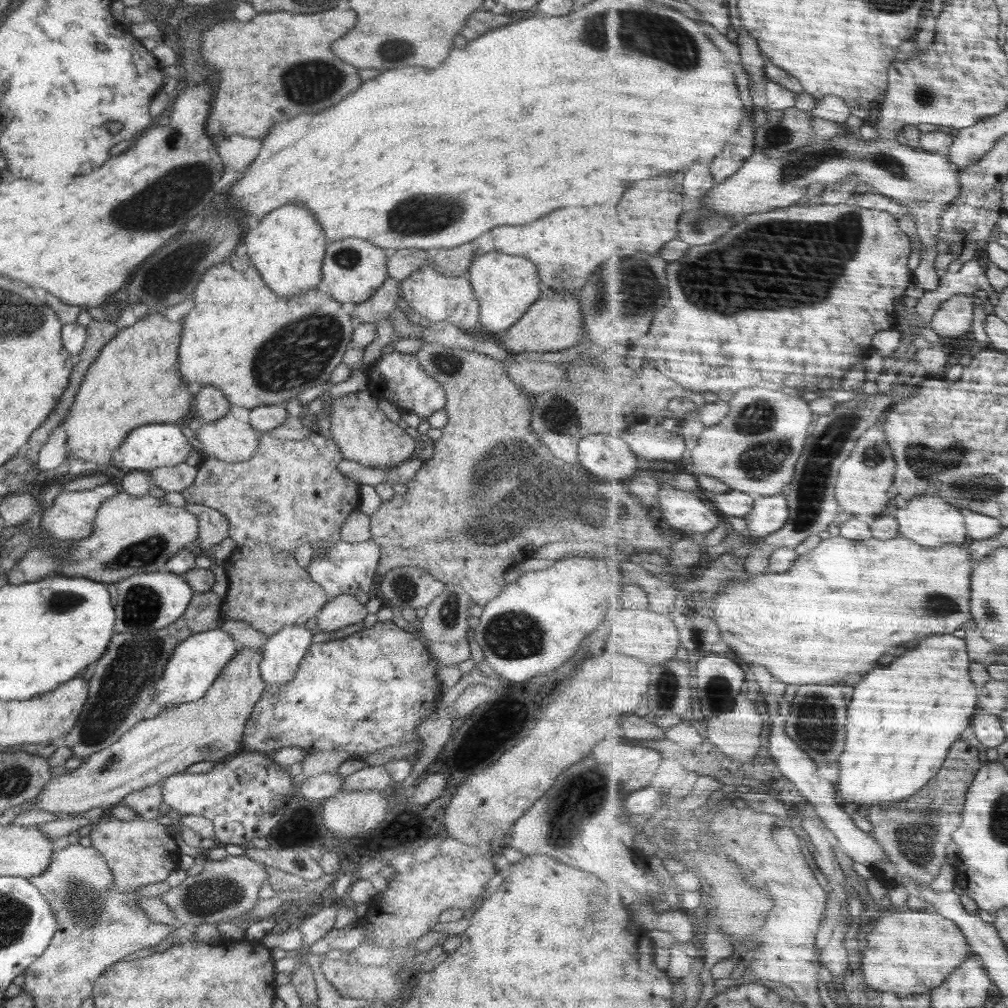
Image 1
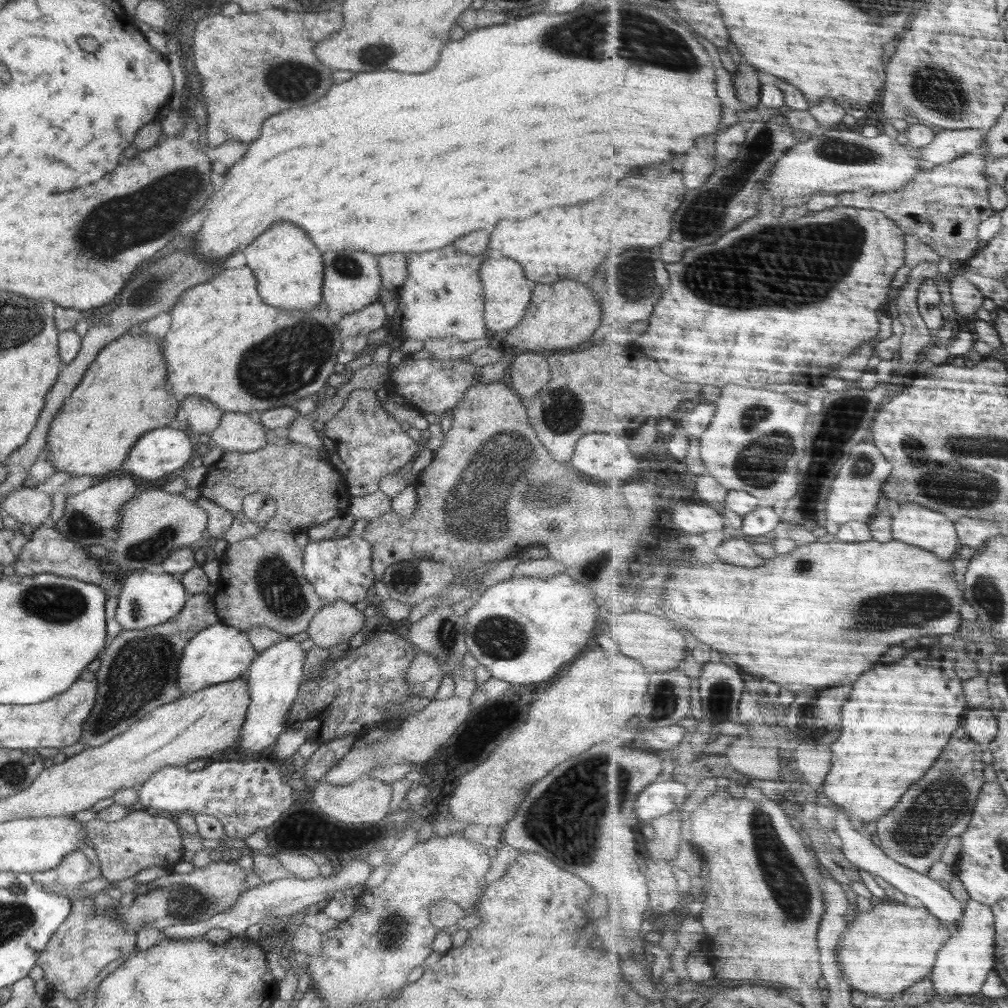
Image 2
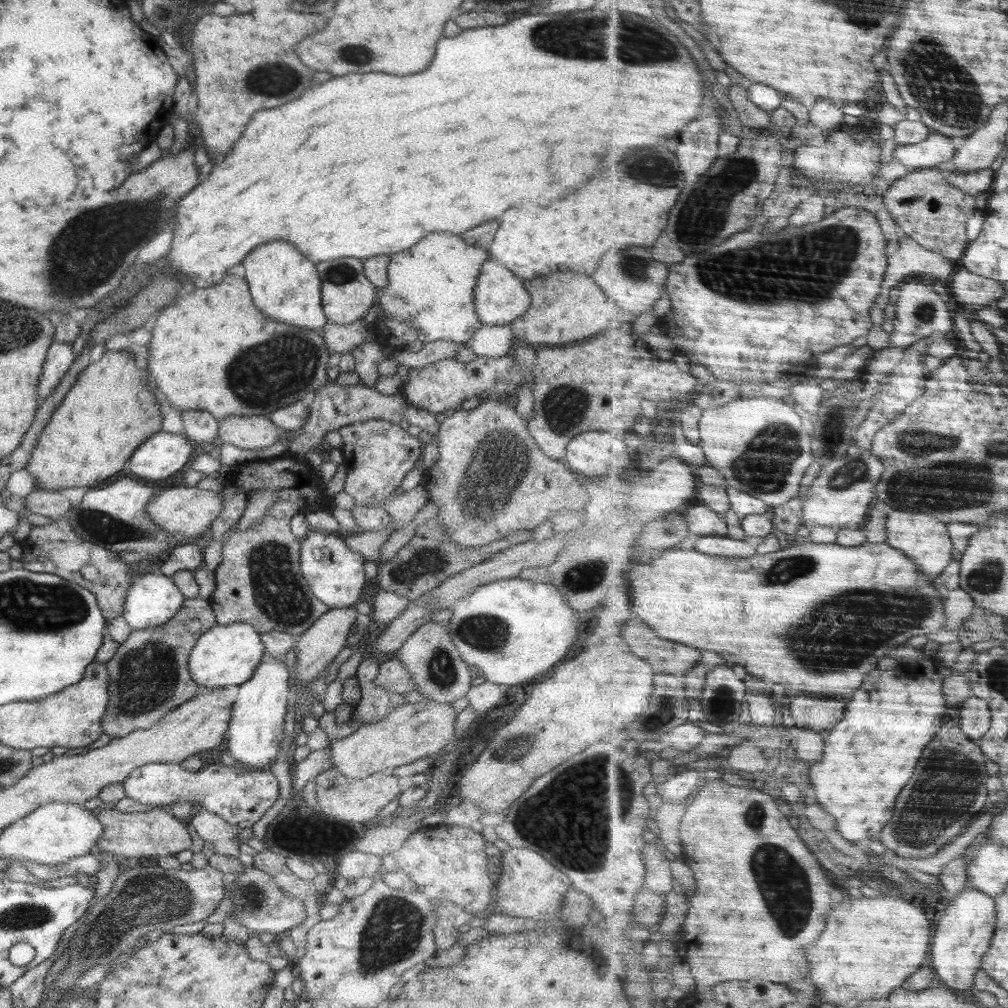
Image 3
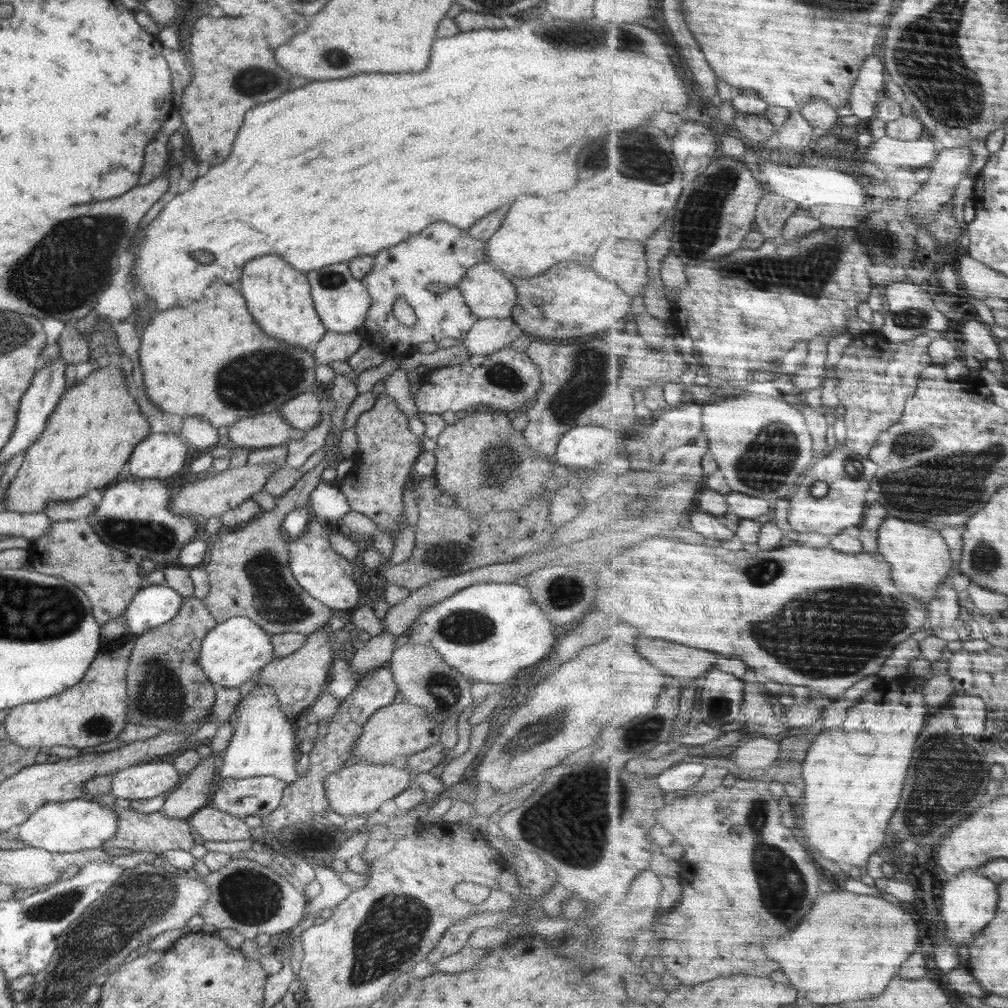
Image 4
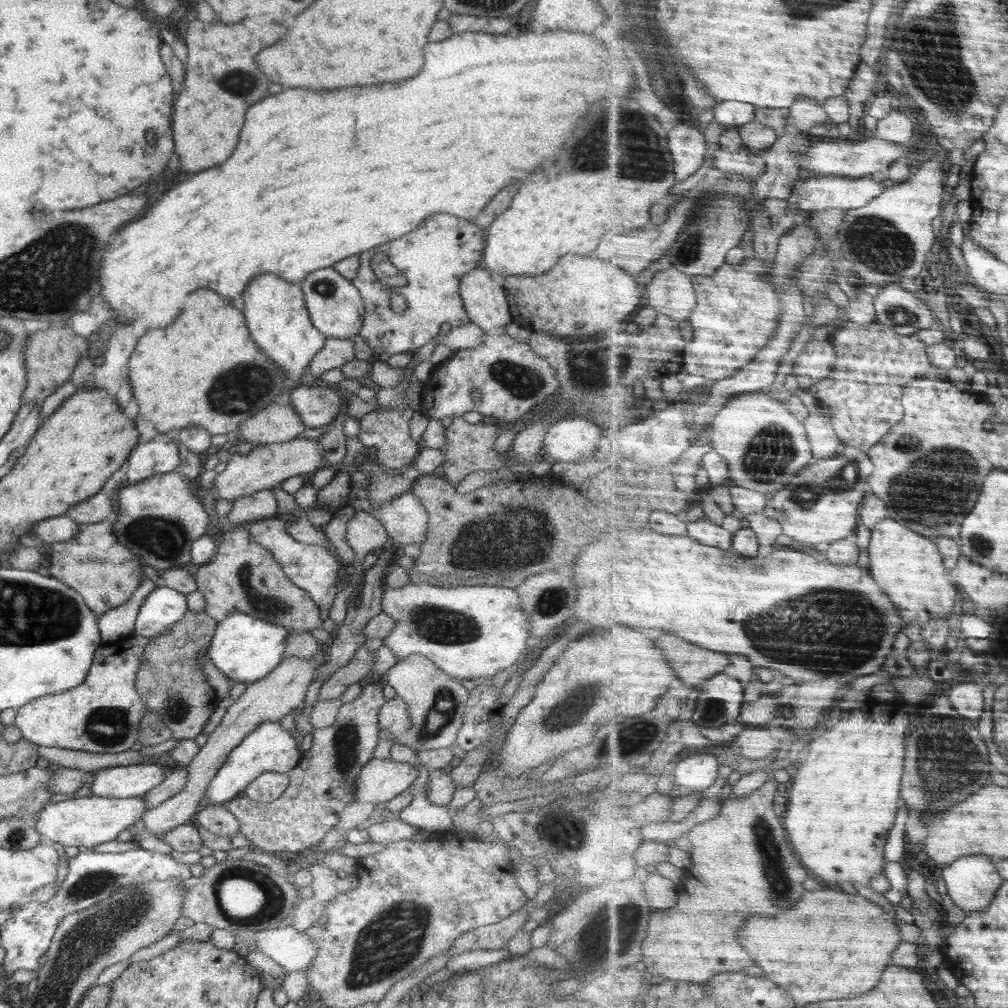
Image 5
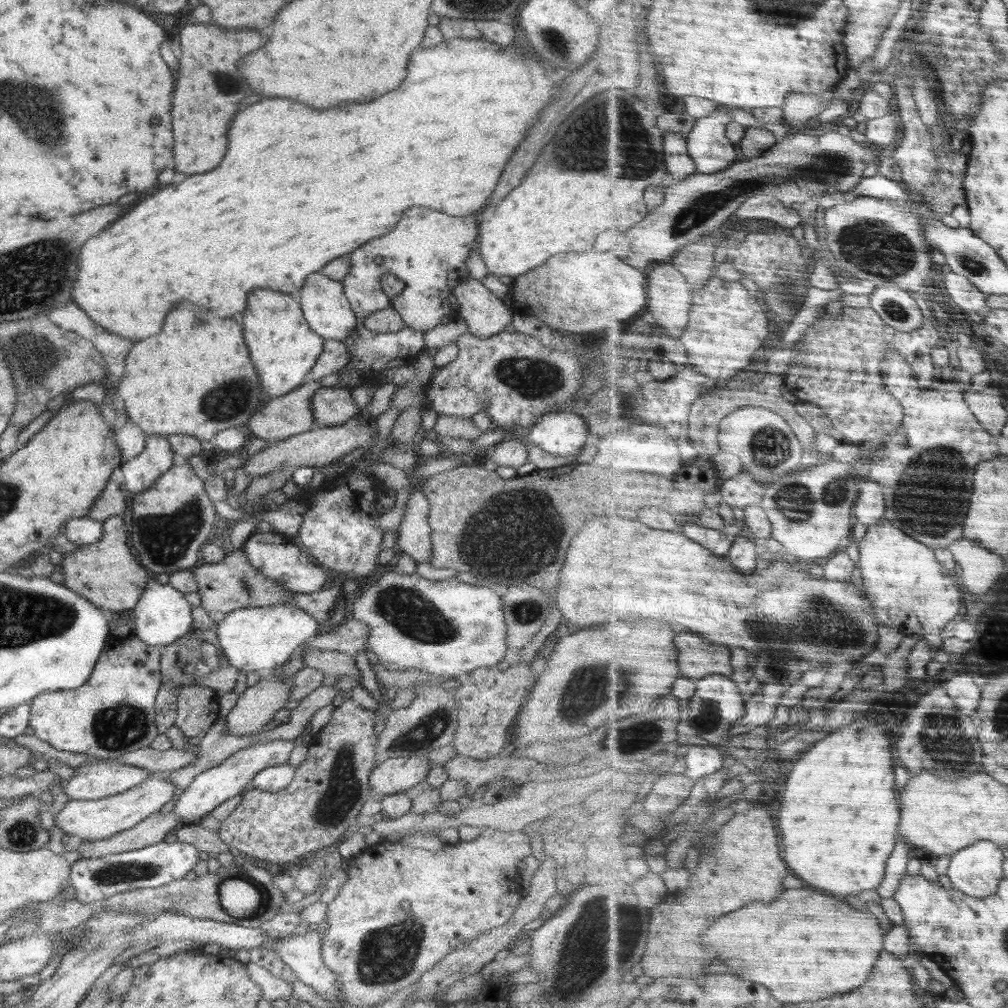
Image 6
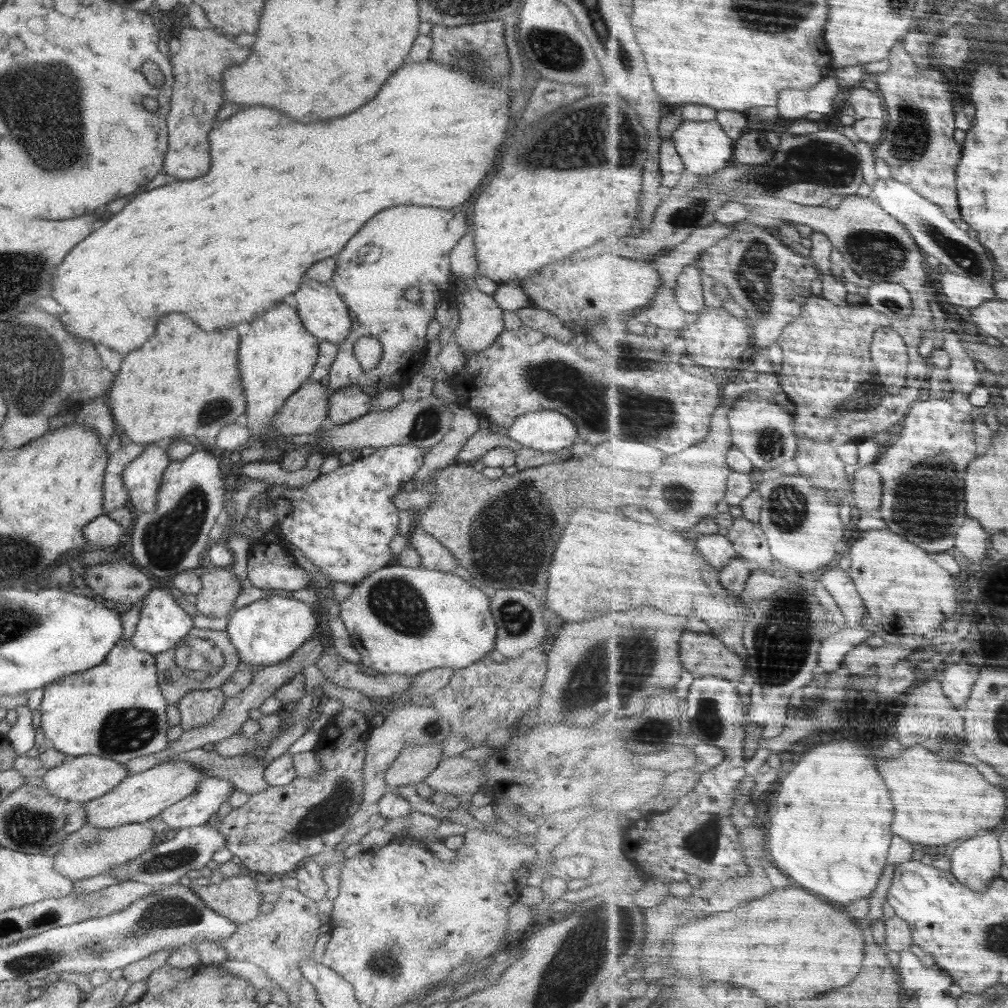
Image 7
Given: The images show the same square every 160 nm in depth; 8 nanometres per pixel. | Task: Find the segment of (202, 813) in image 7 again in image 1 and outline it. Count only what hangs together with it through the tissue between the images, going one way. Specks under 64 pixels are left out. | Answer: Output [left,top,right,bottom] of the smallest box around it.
[261,625,313,693]

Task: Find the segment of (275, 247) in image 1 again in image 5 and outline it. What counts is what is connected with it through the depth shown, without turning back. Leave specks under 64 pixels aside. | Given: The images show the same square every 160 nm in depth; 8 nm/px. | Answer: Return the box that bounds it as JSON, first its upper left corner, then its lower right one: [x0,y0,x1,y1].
[244,274,327,386]

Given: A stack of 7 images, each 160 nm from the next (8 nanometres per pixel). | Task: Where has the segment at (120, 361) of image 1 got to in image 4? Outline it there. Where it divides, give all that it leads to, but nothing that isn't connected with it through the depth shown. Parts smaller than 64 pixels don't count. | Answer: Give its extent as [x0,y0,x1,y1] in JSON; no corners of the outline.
[4,364,151,513]

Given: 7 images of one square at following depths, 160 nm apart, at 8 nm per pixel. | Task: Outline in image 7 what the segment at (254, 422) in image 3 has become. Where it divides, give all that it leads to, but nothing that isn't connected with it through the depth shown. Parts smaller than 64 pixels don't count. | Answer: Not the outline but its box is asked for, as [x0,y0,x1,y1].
[273,381,329,435]

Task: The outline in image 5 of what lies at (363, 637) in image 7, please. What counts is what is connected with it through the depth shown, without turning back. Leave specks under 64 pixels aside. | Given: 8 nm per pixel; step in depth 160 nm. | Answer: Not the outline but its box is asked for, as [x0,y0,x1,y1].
[381,583,531,680]

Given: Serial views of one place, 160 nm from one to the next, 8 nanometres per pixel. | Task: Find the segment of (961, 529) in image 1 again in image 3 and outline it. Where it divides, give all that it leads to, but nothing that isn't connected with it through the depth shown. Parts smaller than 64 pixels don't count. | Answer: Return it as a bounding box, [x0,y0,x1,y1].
[888,512,955,582]

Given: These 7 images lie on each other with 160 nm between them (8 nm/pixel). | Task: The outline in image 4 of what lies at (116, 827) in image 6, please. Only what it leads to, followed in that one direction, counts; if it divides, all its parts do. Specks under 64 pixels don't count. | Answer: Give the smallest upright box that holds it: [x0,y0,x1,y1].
[15,799,117,853]

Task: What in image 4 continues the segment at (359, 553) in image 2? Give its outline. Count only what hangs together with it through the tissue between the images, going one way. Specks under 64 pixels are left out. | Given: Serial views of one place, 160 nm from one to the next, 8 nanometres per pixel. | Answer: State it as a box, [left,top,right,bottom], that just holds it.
[285,519,358,611]

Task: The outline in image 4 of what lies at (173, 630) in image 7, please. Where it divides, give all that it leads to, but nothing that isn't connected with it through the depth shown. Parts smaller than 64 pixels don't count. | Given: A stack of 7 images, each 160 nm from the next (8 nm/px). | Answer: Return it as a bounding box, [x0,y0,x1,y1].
[125,586,184,636]

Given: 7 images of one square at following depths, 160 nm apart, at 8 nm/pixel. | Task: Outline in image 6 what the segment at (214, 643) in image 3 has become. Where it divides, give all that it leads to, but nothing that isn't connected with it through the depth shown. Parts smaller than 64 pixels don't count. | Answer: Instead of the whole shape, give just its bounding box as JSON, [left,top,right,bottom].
[216,604,318,673]

